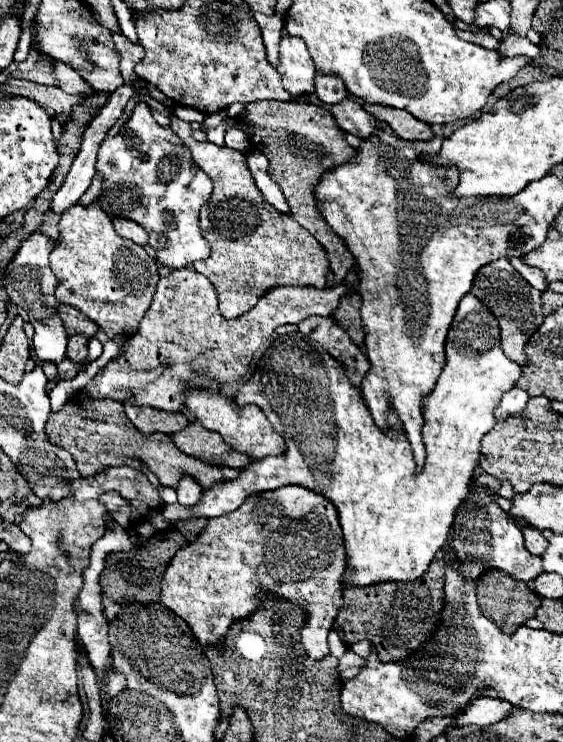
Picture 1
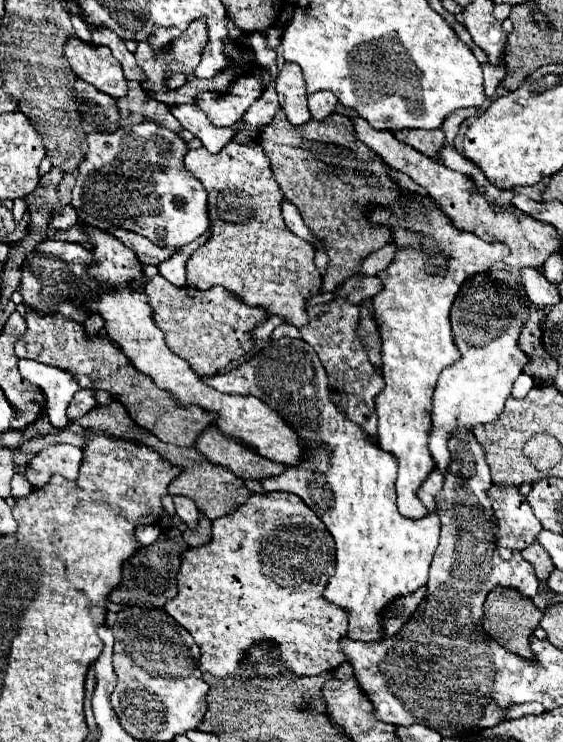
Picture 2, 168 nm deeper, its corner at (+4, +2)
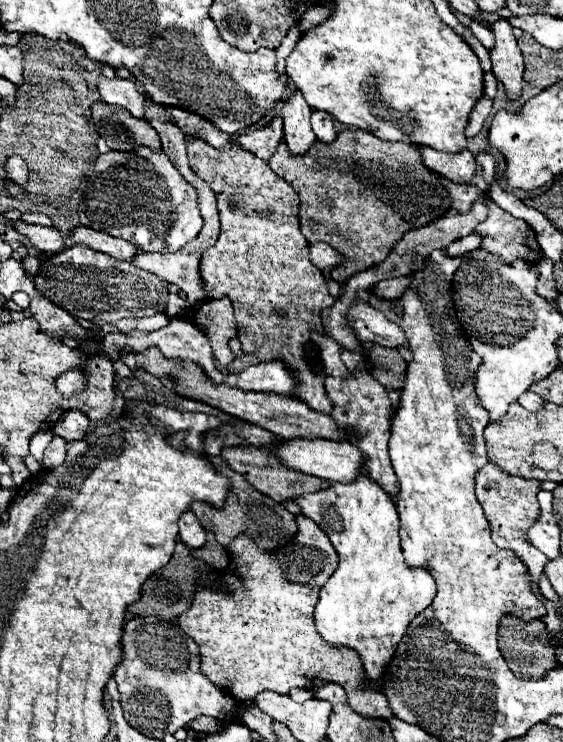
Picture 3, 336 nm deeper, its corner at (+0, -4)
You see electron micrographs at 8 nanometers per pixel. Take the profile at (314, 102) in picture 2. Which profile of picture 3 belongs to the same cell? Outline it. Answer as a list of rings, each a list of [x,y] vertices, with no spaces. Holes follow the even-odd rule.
[[[318,110],[312,112],[312,130],[314,130],[316,138],[318,138],[320,142],[324,142],[324,144],[334,142],[336,136],[338,136],[338,132],[336,132],[336,128],[334,128],[334,122],[332,122],[332,118],[328,116],[328,112],[318,112]]]

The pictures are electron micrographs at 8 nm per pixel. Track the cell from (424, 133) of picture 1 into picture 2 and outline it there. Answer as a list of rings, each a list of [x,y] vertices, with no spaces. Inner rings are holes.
[[[440,128],[438,130],[396,130],[394,134],[400,142],[414,146],[428,158],[436,158],[438,150],[444,144],[444,132]]]

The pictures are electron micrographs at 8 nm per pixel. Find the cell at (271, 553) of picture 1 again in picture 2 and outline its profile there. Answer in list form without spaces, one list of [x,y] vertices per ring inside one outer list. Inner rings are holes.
[[[256,492],[232,514],[212,522],[212,540],[206,546],[188,548],[182,554],[182,566],[176,578],[178,594],[168,600],[164,608],[200,646],[202,672],[220,678],[228,674],[238,674],[242,678],[276,674],[280,668],[274,662],[262,662],[254,668],[244,662],[248,646],[262,640],[274,640],[280,646],[280,660],[298,676],[318,676],[346,662],[344,654],[338,650],[338,640],[348,632],[348,616],[340,606],[322,596],[336,562],[334,538],[324,522],[308,508],[302,498],[290,492]]]

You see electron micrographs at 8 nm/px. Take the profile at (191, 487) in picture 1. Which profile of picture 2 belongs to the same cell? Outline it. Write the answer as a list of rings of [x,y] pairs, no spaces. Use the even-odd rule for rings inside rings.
[[[176,496],[176,498],[174,498],[174,504],[176,504],[176,514],[182,518],[182,522],[184,522],[188,528],[192,528],[192,526],[198,524],[200,512],[198,512],[196,504],[194,504],[190,498]]]

